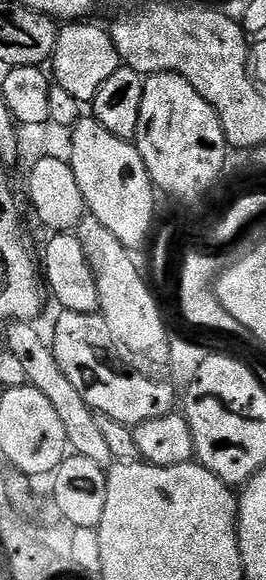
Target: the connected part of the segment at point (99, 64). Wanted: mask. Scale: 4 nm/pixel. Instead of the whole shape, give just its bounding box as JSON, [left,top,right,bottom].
[51,20,123,104]

